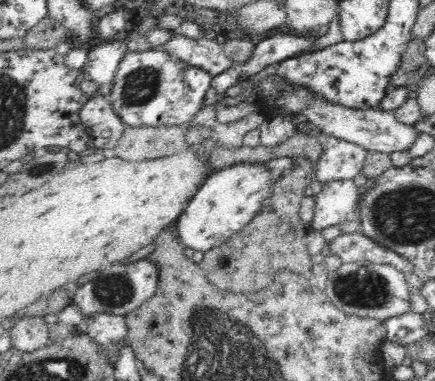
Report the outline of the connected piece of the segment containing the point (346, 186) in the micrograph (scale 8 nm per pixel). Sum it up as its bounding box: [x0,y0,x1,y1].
[310,179,358,229]

